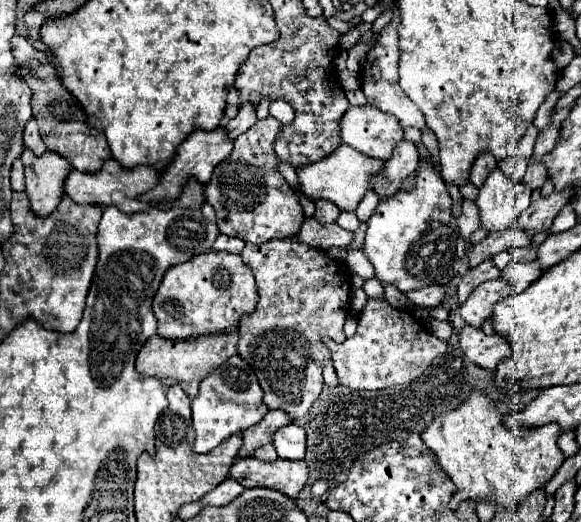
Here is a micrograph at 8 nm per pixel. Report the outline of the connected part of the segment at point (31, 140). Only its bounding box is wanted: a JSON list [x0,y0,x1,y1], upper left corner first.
[23,118,47,156]

